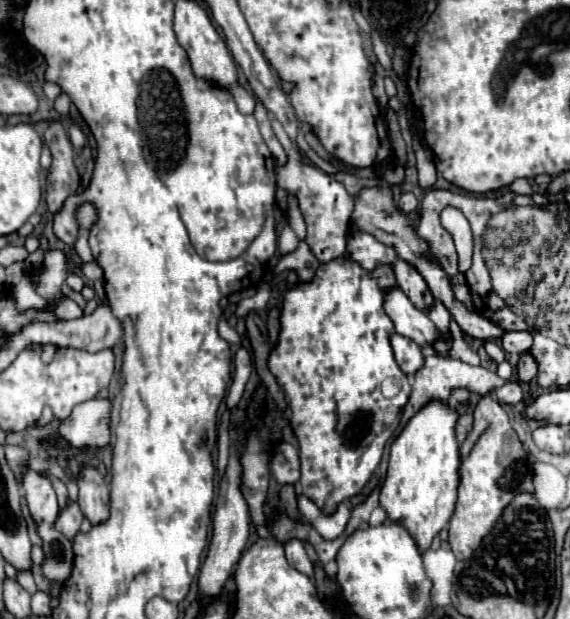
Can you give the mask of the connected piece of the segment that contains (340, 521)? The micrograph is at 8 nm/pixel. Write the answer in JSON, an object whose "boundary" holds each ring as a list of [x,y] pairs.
{"boundary":[[[298,495],[298,511],[302,513],[302,517],[304,517],[324,539],[336,539],[336,537],[344,531],[348,519],[350,519],[350,505],[348,505],[348,503],[340,503],[338,509],[336,509],[336,513],[324,515],[324,513],[322,513],[308,497],[304,497],[304,495]]]}

